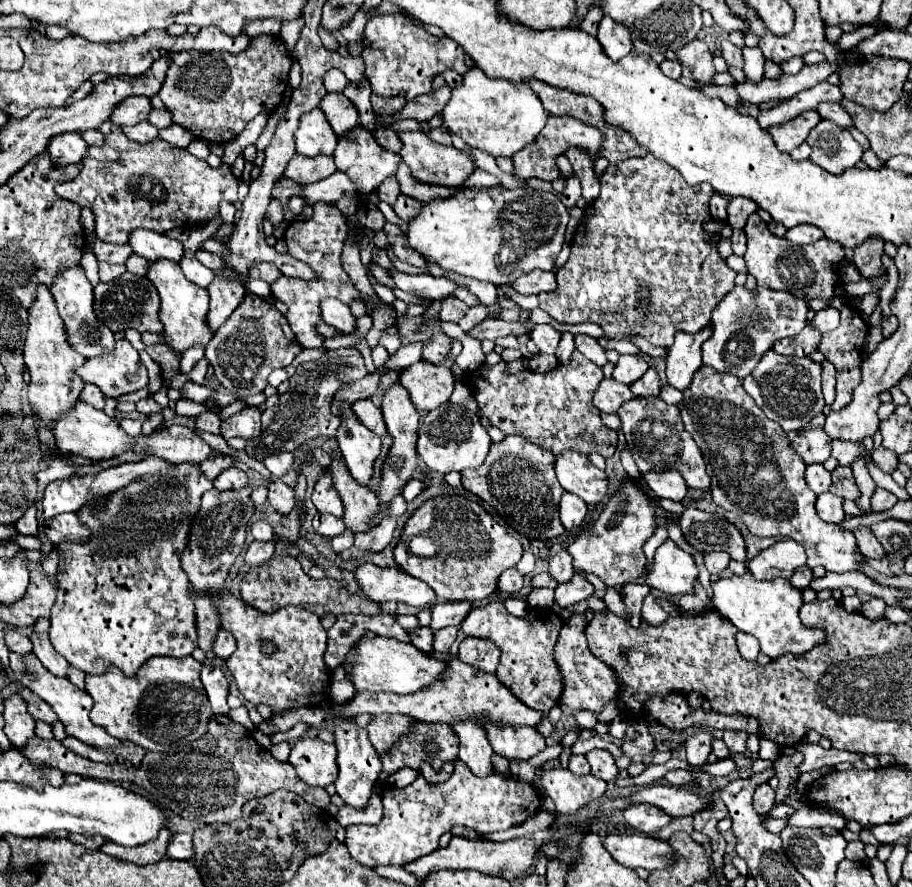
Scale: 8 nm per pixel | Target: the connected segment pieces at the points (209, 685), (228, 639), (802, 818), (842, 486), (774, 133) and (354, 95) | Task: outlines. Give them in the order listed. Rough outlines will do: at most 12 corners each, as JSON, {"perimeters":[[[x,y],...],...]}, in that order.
{"perimeters":[[[218,666],[202,668],[214,714],[228,714],[228,682]],[[218,630],[214,654],[228,660],[236,650],[236,640],[230,632]],[[814,806],[792,814],[790,826],[832,826],[842,830],[838,814],[818,812]],[[850,466],[832,470],[830,492],[856,500],[856,486]],[[808,110],[768,128],[778,150],[792,152],[820,122]],[[350,82],[344,94],[356,104],[360,124],[374,128],[370,84]]]}

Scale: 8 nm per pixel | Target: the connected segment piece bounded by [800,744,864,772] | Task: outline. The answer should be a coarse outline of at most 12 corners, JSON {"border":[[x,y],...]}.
{"border":[[808,744],[800,772],[856,762],[858,752],[824,750],[820,744]]}

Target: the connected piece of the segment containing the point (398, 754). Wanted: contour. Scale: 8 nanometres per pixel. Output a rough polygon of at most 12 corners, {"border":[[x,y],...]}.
{"border":[[416,722],[382,754],[384,782],[398,768],[436,770],[458,758],[448,724]]}

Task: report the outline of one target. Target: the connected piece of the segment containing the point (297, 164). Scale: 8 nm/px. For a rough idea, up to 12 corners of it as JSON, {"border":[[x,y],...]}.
{"border":[[296,154],[284,176],[298,184],[336,172],[332,156]]}

